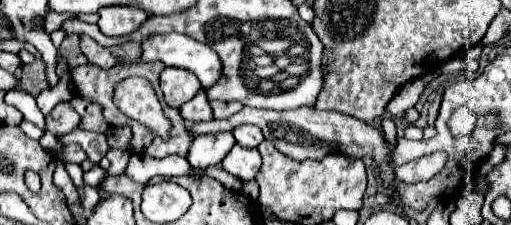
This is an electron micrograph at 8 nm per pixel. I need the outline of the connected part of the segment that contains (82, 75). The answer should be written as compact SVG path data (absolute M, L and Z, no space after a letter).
M148 62L144 66L142 64L140 66L118 66L118 68L114 66L110 70L100 70L98 66L84 64L84 66L72 68L70 72L74 76L74 86L78 94L82 98L102 104L104 116L110 122L110 126L128 126L130 118L120 114L120 110L114 110L114 100L112 100L114 86L122 82L126 76L142 76L150 80L158 98L162 98L160 84L158 84L158 74L162 72L162 68L164 68L162 62Z

